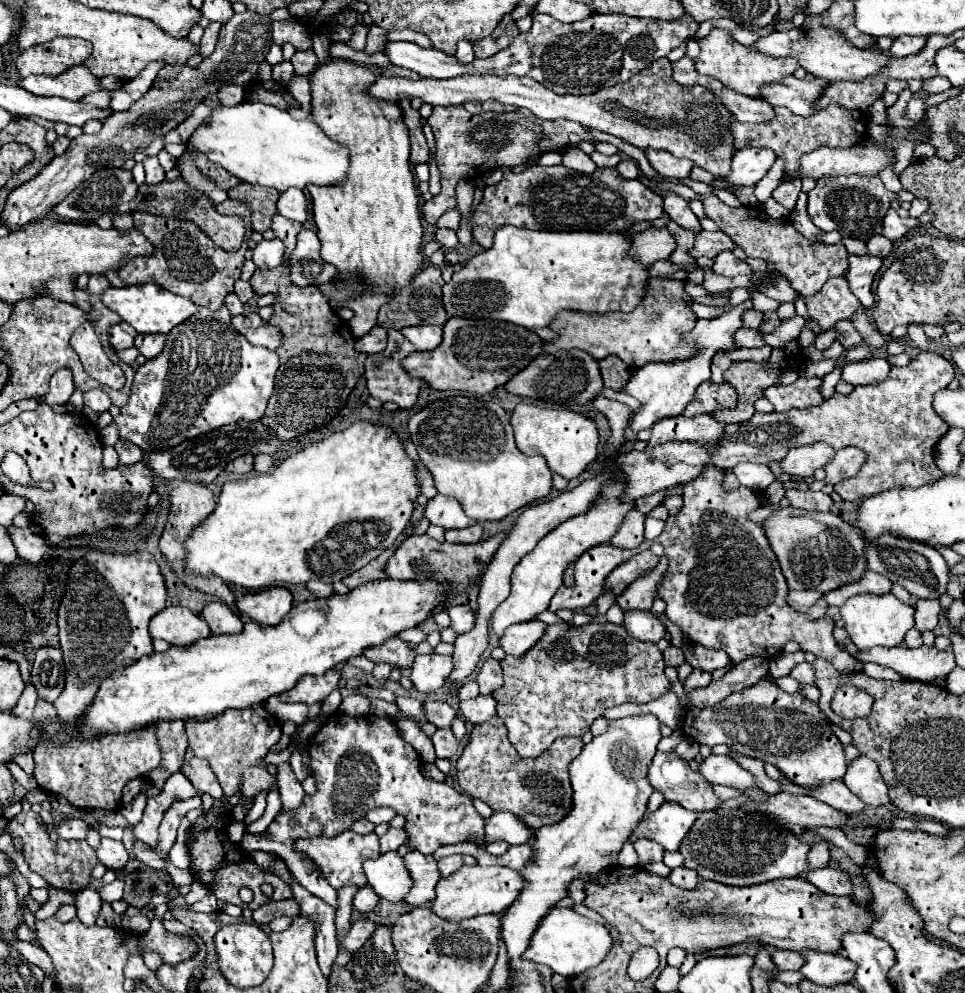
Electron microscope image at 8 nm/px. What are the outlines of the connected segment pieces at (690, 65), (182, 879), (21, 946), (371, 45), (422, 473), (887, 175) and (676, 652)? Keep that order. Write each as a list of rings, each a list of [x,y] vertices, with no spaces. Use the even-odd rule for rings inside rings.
[[[684,56],[678,62],[672,62],[672,70],[674,70],[674,80],[682,86],[704,86],[708,90],[720,90],[722,82],[712,78],[712,76],[702,76],[696,72],[694,68],[694,60]]]
[[[166,860],[166,872],[172,876],[174,884],[180,884],[180,886],[192,884],[192,874],[190,874],[188,870],[178,870],[178,868],[174,868],[174,866],[170,864],[170,860]]]
[[[6,940],[6,944],[10,944],[12,948],[20,950],[20,954],[24,954],[24,958],[26,958],[28,962],[32,962],[32,964],[40,966],[46,974],[54,976],[52,960],[50,960],[50,956],[46,954],[46,950],[44,950],[44,948],[38,948],[38,946],[34,946],[34,944],[30,944],[30,942],[22,942],[22,940],[12,940],[12,942],[8,942],[8,940]]]
[[[372,26],[370,32],[368,32],[368,40],[366,40],[364,52],[368,56],[380,54],[384,50],[384,46],[386,46],[386,30],[382,30],[380,26]]]
[[[418,464],[418,482],[420,482],[420,490],[426,498],[434,498],[438,494],[438,490],[434,486],[434,480],[432,480],[432,474],[422,464]]]
[[[886,168],[886,170],[880,174],[880,178],[882,178],[882,182],[886,184],[888,190],[892,190],[892,192],[900,192],[900,190],[902,190],[902,184],[900,184],[900,180],[892,174],[892,168]]]
[[[670,646],[668,650],[664,650],[664,662],[666,662],[668,666],[678,668],[678,666],[684,662],[684,652],[682,652],[682,648]]]

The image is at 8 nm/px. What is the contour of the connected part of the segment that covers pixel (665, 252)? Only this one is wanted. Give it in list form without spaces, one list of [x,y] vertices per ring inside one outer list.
[[[648,228],[640,234],[634,234],[632,248],[630,248],[628,254],[638,264],[650,266],[656,260],[668,258],[674,248],[676,248],[676,240],[672,240],[672,234],[666,228],[662,228],[662,230]]]

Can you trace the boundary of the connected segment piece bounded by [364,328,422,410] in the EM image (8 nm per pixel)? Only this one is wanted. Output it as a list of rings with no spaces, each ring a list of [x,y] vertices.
[[[388,328],[388,346],[384,348],[384,352],[378,354],[370,354],[366,360],[366,382],[368,382],[368,390],[374,398],[378,398],[380,402],[396,402],[400,408],[412,408],[418,400],[418,392],[422,386],[420,378],[410,376],[408,372],[404,372],[402,368],[402,360],[406,356],[410,356],[412,352],[416,352],[416,348],[406,340],[406,336],[400,330]]]

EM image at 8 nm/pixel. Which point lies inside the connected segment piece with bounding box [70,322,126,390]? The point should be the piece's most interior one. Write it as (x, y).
(85, 342)

